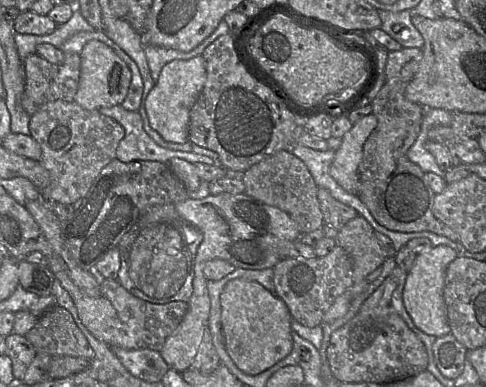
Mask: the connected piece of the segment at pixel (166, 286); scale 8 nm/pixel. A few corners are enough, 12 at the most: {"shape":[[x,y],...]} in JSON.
{"shape":[[154,206],[118,244],[117,280],[153,304],[188,302],[202,232]]}

